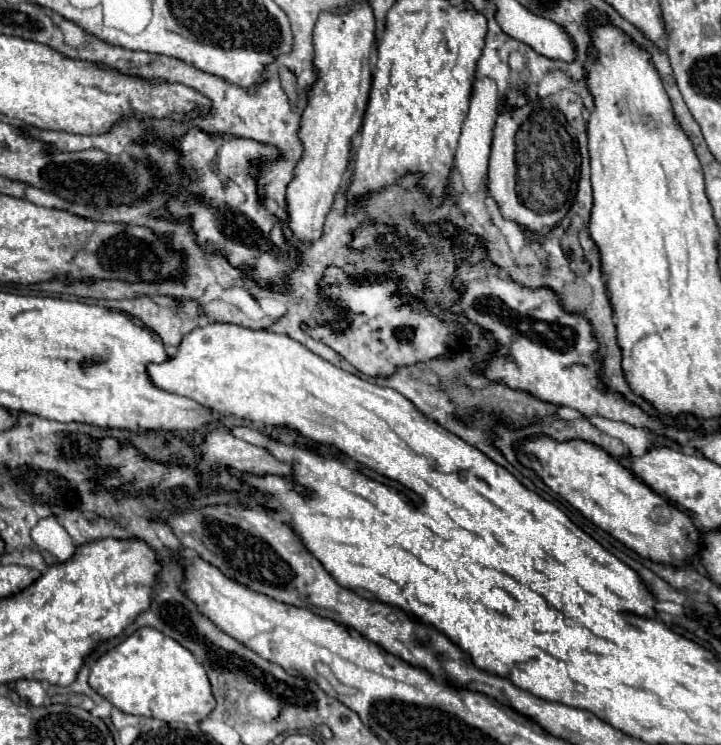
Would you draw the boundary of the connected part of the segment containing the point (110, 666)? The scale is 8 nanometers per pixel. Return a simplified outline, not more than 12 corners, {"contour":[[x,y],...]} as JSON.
{"contour":[[154,628],[98,658],[88,682],[118,710],[198,726],[204,666]]}

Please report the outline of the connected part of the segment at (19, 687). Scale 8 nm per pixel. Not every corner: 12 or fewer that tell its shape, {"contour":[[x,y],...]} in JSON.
{"contour":[[16,682],[16,692],[30,706],[42,706],[46,698],[42,682]]}

